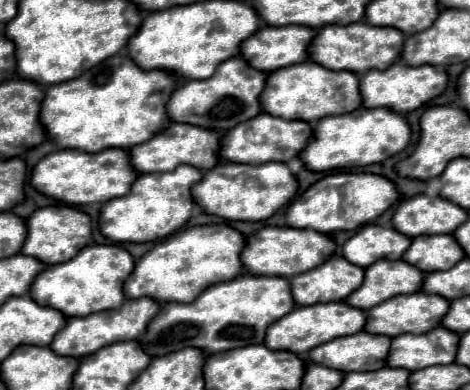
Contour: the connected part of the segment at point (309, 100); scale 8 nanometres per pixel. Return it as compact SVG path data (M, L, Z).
M311 61L269 73L269 89L265 89L265 111L273 113L275 117L317 123L327 115L351 113L361 105L363 101L359 91L359 77L355 73L333 73L331 69L325 69L323 65Z

